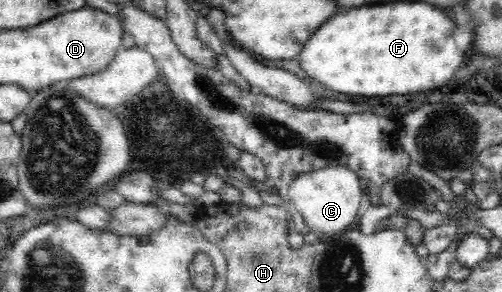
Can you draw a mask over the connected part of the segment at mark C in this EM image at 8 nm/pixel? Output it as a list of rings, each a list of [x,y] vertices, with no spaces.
[[[342,165],[294,175],[289,187],[290,203],[302,216],[308,233],[322,239],[340,236],[357,224],[356,212],[360,209],[362,194],[358,176]]]

